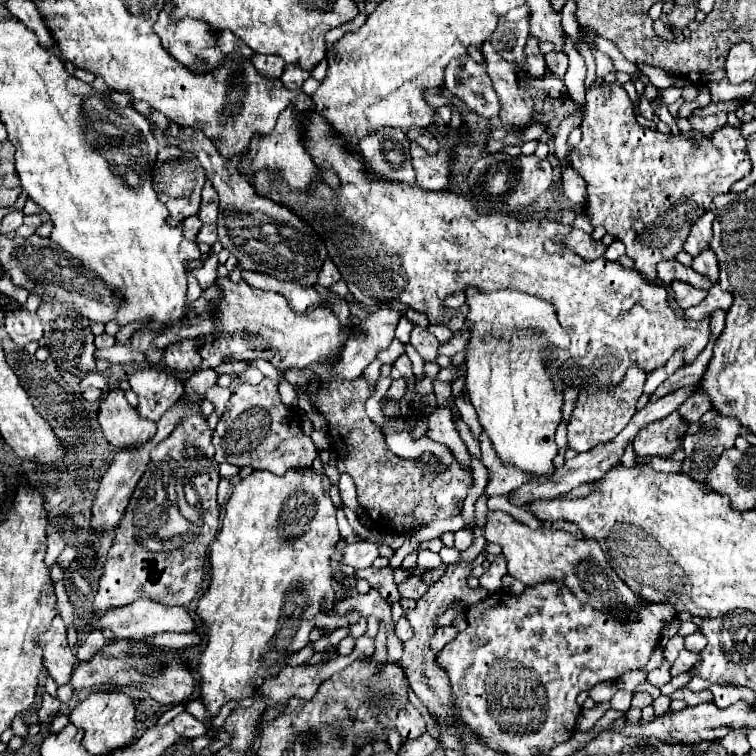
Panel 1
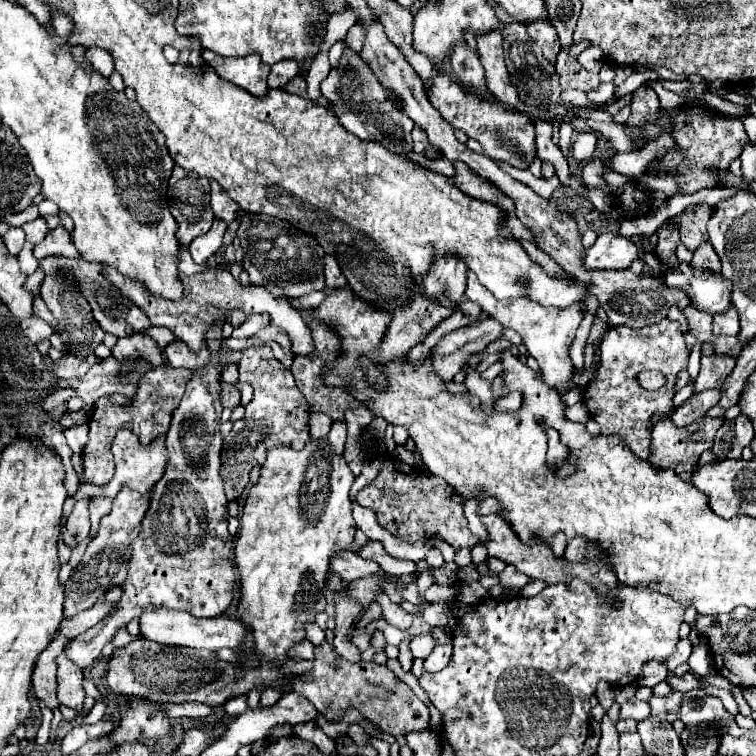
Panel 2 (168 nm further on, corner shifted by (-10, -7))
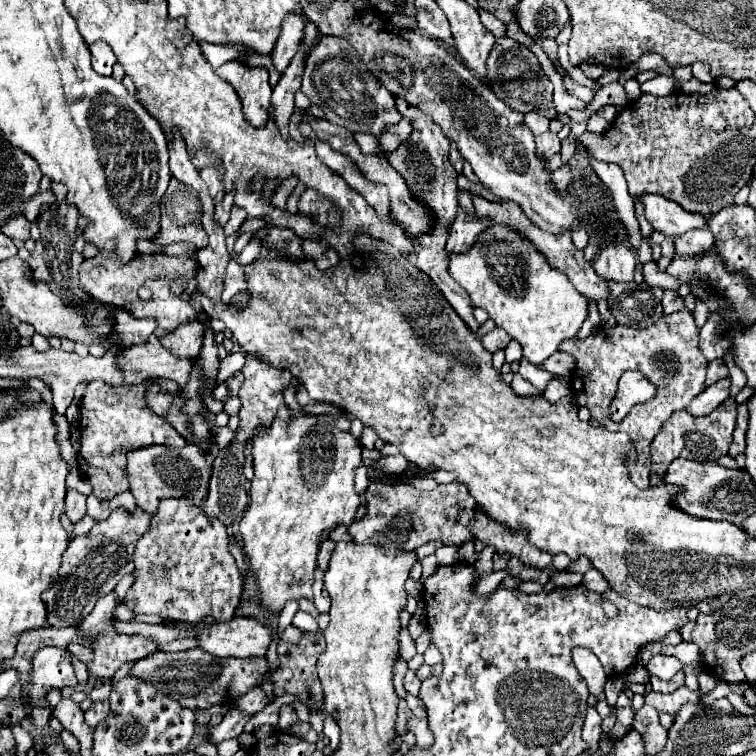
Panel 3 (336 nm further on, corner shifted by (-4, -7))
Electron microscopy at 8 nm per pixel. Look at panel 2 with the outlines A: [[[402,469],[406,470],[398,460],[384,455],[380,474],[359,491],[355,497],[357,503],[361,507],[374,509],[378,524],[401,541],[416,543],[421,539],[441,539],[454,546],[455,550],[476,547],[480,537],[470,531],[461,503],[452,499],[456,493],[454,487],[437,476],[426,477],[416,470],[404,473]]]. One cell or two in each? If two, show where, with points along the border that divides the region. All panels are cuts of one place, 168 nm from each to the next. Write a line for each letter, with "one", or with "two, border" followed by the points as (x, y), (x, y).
A: one

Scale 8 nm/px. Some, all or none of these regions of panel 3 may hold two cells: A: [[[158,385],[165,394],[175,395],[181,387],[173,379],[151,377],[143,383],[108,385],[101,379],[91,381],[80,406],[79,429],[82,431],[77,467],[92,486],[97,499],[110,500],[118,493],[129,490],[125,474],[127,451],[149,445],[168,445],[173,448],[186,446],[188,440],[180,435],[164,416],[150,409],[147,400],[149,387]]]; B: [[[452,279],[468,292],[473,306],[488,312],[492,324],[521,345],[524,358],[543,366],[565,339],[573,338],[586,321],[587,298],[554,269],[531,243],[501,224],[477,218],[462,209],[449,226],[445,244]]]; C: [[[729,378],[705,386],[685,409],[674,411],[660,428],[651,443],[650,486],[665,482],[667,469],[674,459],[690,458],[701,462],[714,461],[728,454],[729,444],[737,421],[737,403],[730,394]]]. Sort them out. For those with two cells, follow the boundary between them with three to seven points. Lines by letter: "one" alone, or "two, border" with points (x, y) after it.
A: one
B: two, border (493, 224), (485, 228), (474, 239), (473, 244), (468, 250), (448, 255)
C: two, border (730, 397), (728, 396), (704, 415), (694, 416), (684, 409)

